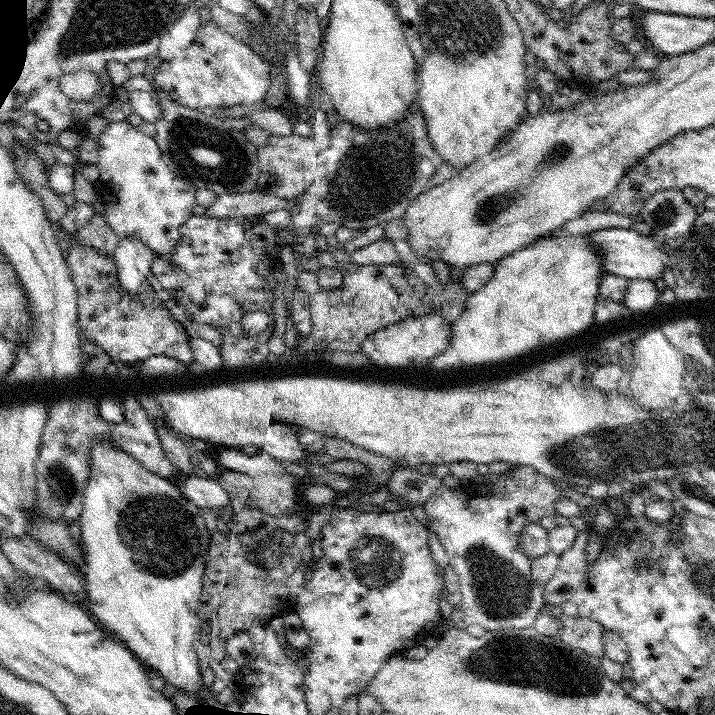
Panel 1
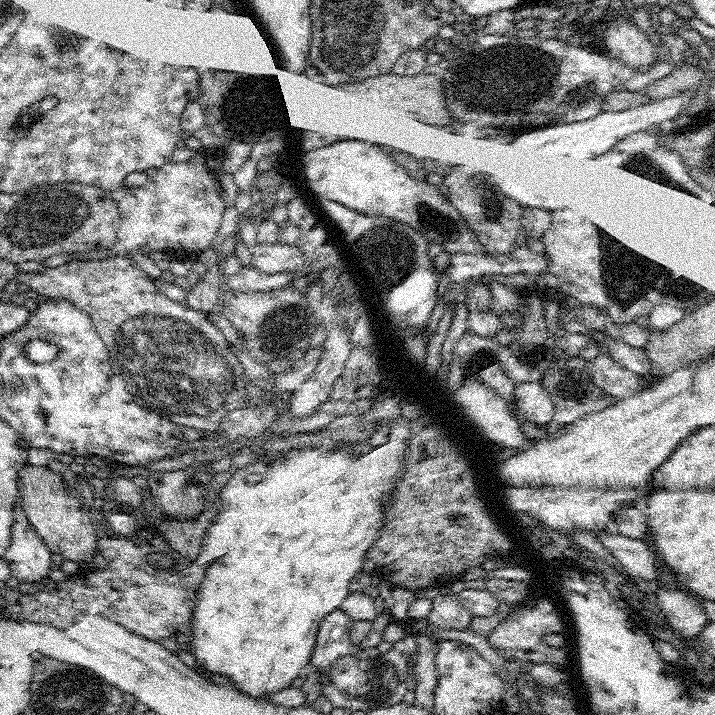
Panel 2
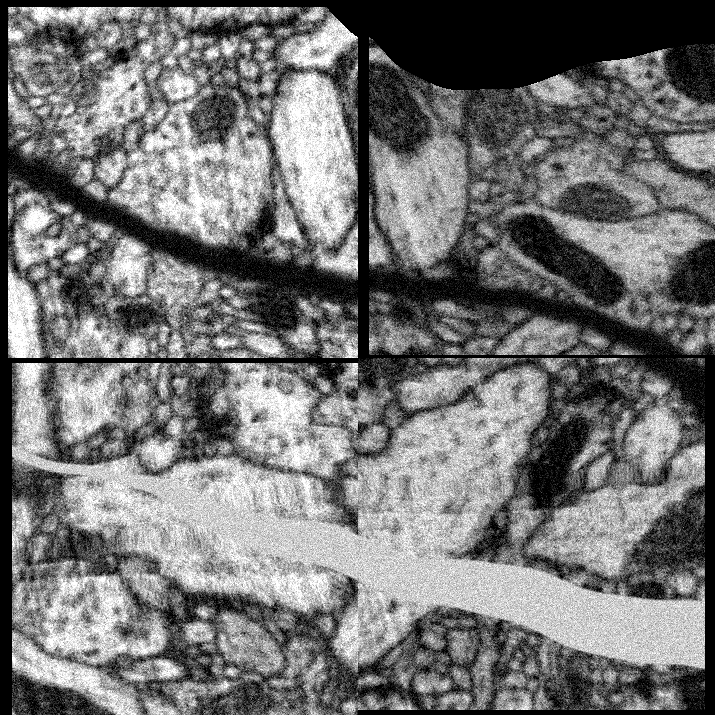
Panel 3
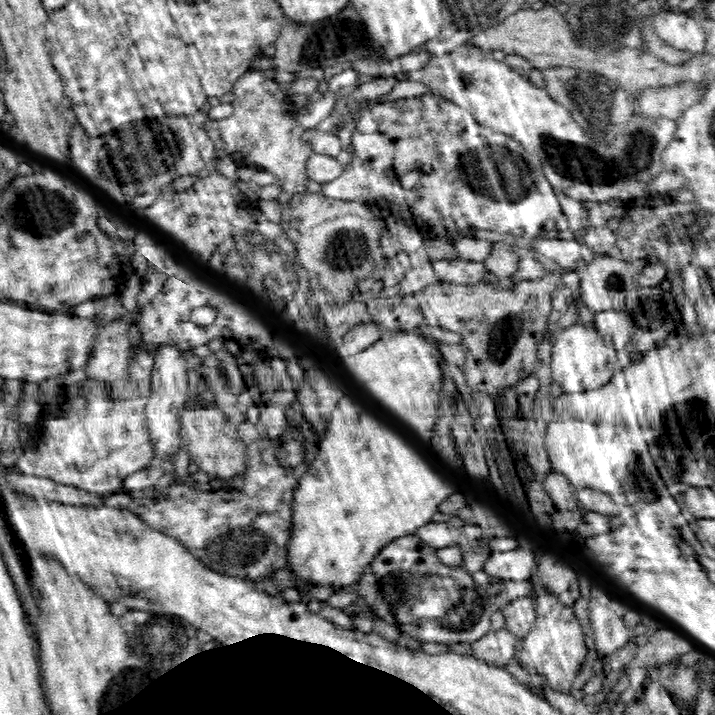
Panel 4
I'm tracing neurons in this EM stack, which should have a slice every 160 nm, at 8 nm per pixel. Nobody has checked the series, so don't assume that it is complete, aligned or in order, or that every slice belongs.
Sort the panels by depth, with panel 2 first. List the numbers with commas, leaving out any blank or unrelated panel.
2, 4, 3, 1

